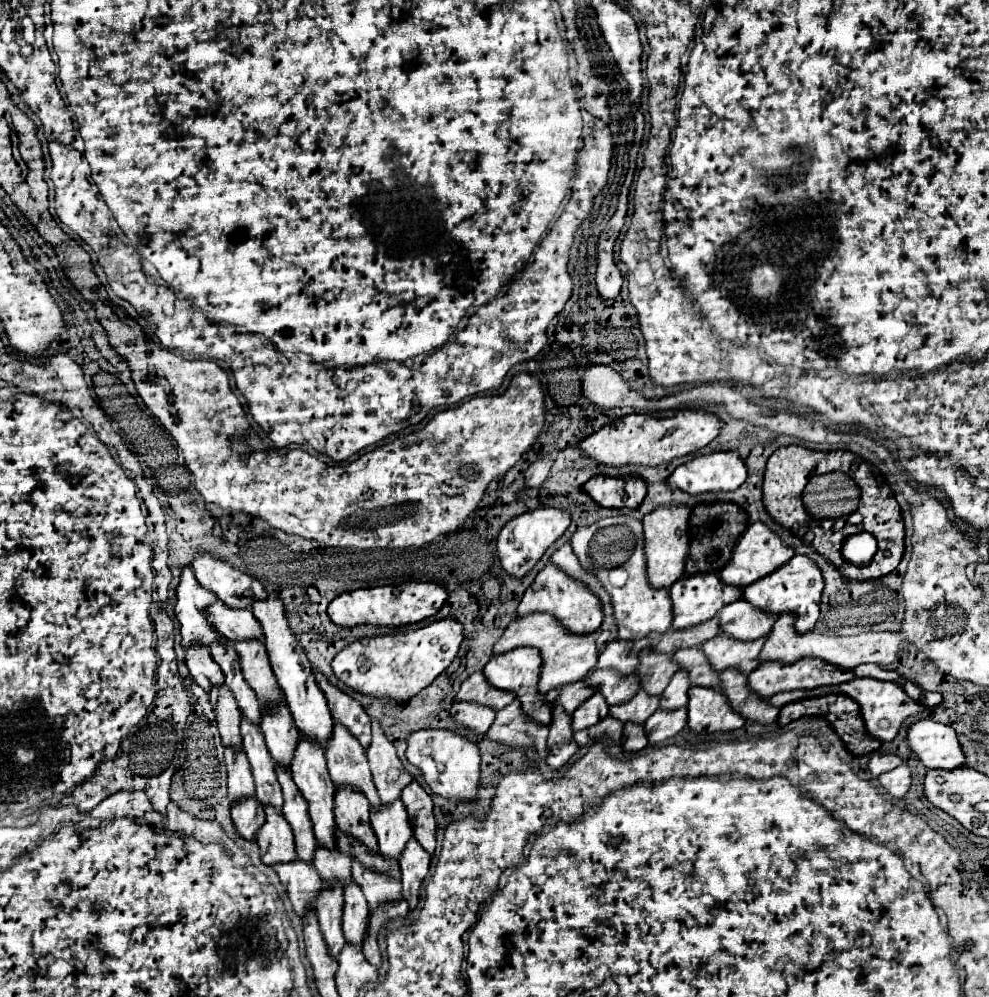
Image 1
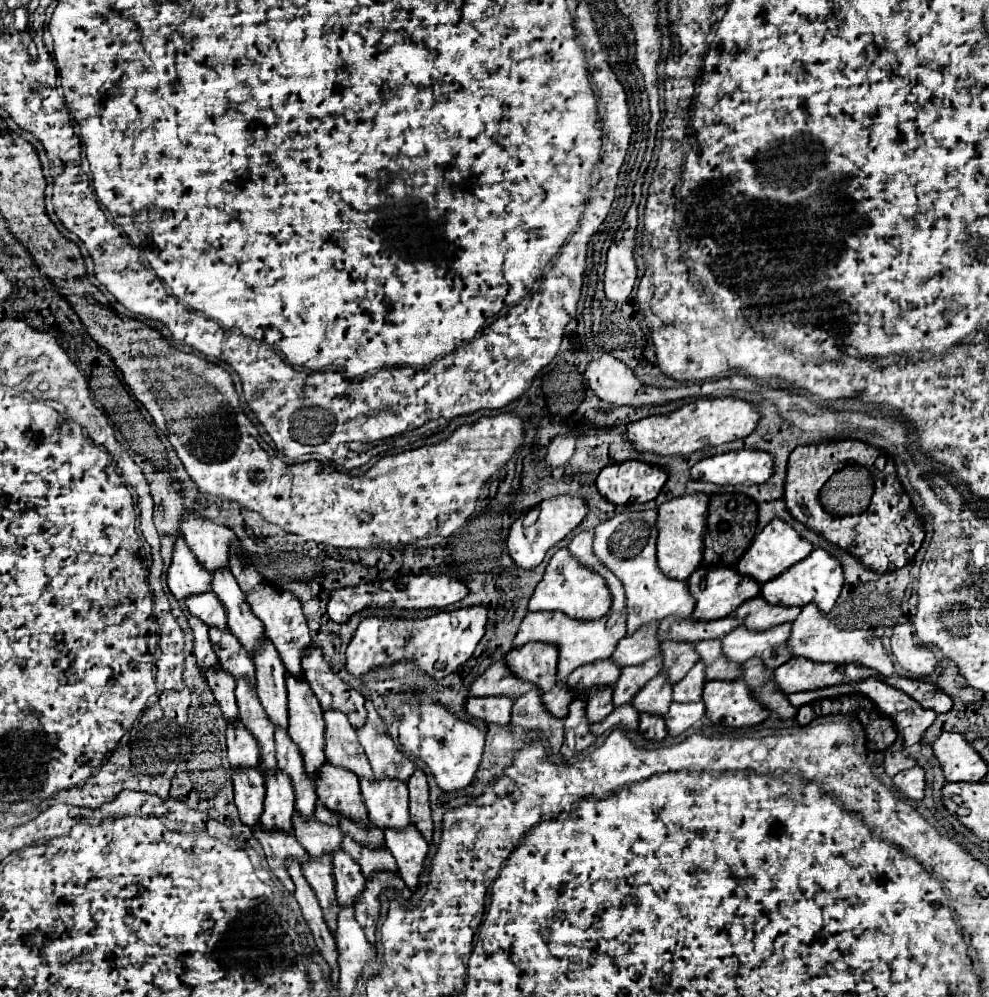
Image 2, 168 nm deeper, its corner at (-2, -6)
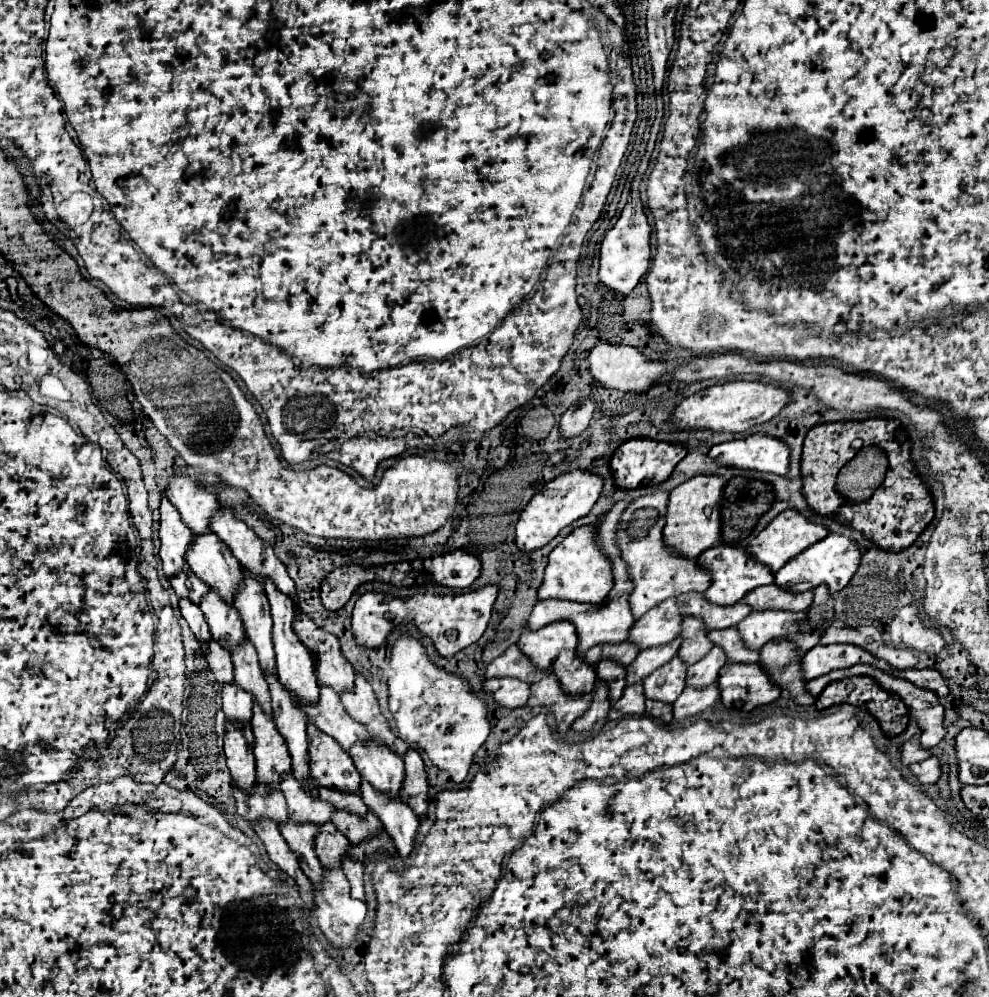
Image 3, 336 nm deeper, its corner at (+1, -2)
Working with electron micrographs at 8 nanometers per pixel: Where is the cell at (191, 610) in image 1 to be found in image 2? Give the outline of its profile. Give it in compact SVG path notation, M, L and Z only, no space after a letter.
M179 536L175 542L173 562L167 570L167 586L177 602L185 604L189 596L211 592L211 580L213 576L205 572L205 568L201 568L193 552L185 546L183 536Z

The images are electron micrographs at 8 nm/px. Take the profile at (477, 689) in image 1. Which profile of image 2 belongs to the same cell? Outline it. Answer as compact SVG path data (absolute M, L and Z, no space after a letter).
M495 662L471 684L469 696L507 696L517 700L531 688L535 688L535 684L517 680L503 662Z

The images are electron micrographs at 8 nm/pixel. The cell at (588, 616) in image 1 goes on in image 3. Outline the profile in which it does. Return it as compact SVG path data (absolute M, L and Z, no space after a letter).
M592 522L588 526L574 528L570 536L566 536L554 552L550 552L550 562L546 566L544 582L538 590L540 600L546 598L562 598L572 602L586 602L586 604L600 604L606 594L612 590L614 578L612 578L612 564L606 558L606 554L598 546L598 522Z

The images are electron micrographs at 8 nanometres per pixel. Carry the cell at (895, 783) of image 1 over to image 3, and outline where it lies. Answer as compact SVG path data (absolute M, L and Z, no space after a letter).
M936 756L924 760L924 762L916 762L910 766L910 770L914 772L914 776L920 780L920 784L924 786L930 786L930 784L936 784L940 774L942 774L942 768L940 768L940 762Z

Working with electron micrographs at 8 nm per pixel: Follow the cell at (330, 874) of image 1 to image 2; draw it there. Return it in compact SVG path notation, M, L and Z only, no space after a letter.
M297 812L293 814L293 822L295 838L313 860L319 860L327 854L335 854L341 850L343 836L339 828L331 828L317 820L313 820L313 824L301 824L301 820L297 820Z

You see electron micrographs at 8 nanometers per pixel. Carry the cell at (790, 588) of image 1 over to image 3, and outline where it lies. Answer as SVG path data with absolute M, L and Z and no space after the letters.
M830 534L830 536L826 536L826 540L820 540L818 544L806 548L806 552L802 552L802 556L796 556L794 560L790 560L790 564L786 564L786 568L782 568L782 572L776 572L776 584L790 592L806 592L806 590L814 590L818 584L826 584L828 590L834 594L850 582L850 578L854 576L858 566L860 566L858 544L846 536Z

